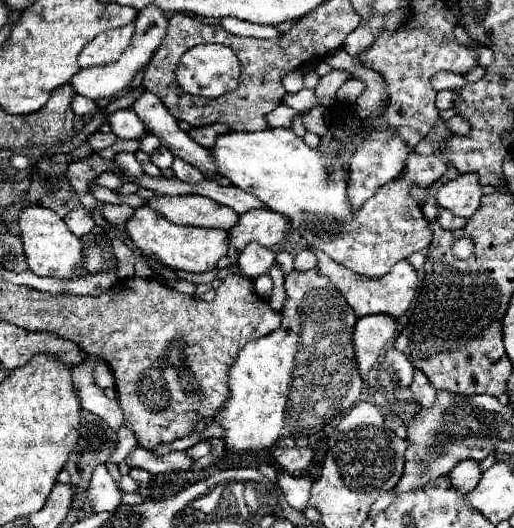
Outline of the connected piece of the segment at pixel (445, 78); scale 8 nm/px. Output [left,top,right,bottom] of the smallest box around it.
[433,72,467,90]

